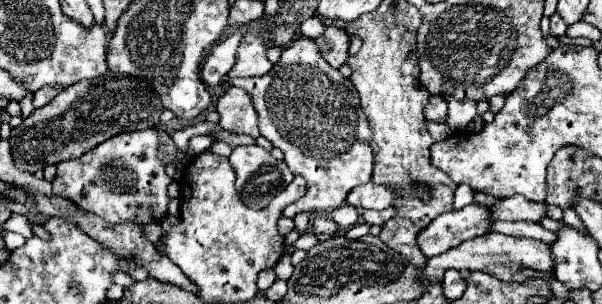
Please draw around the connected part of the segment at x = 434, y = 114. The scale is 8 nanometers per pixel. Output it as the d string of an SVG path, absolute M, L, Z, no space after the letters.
M431 96L427 108L425 108L427 120L433 122L447 122L447 102L443 96Z

